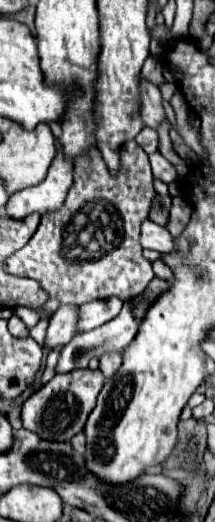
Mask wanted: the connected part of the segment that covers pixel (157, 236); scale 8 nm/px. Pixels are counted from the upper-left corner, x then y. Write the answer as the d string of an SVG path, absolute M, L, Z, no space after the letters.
M146 219L142 223L142 237L140 237L140 243L144 249L154 249L154 251L160 251L164 255L172 253L176 249L174 245L174 237L170 235L170 231L166 227L160 227L156 225L154 221Z

